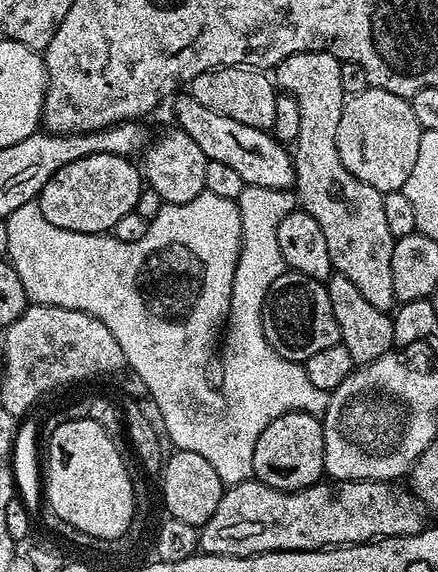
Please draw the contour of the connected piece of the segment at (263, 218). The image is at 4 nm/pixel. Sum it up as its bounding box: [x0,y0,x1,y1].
[233,185,298,301]

